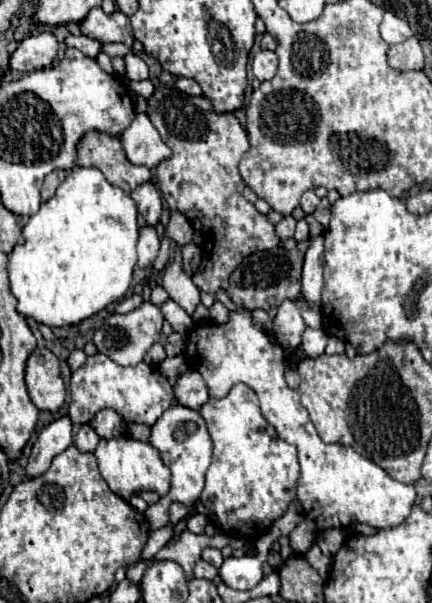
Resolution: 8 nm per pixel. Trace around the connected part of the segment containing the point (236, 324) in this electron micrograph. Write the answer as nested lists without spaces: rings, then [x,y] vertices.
[[[230,310],[228,322],[224,324],[208,322],[194,326],[188,334],[186,362],[202,374],[212,398],[224,398],[238,382],[244,382],[256,392],[264,418],[276,428],[282,440],[294,444],[298,450],[298,500],[304,516],[314,520],[318,530],[344,528],[354,522],[374,528],[398,526],[410,514],[416,500],[412,484],[392,480],[380,466],[360,456],[352,446],[326,444],[320,440],[306,408],[300,404],[300,394],[288,388],[284,380],[284,348],[272,338],[272,334],[254,326],[250,310]]]

